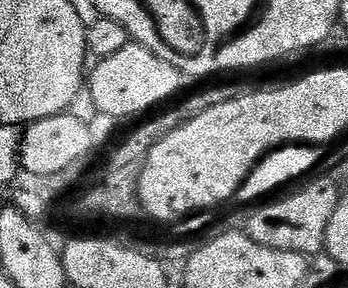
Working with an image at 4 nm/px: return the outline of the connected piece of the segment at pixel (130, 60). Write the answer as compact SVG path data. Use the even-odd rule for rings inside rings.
M136 43L123 47L123 51L119 51L116 55L97 61L94 66L94 69L92 66L87 77L87 95L93 101L94 110L98 114L106 113L109 117L133 117L136 113L145 112L145 114L148 114L153 111L148 111L148 109L153 109L160 101L165 101L168 97L175 96L177 88L180 87L181 81L183 82L183 74L175 67L171 67L171 63L159 59L159 55L147 51Z

